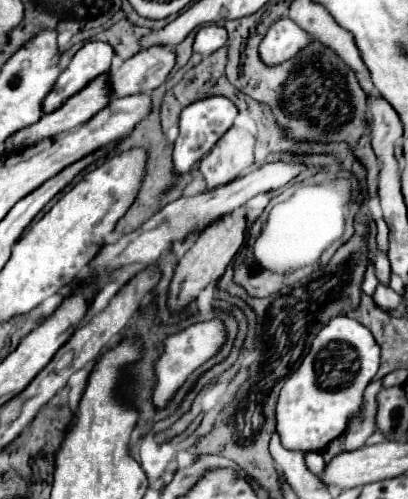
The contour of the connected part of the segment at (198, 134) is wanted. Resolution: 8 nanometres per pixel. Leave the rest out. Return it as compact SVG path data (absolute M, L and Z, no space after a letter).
M208 97L208 99L202 99L202 101L188 105L182 111L180 135L174 143L174 169L176 169L176 173L180 173L180 175L188 173L190 167L200 157L204 157L216 145L216 141L232 127L236 115L238 115L238 109L226 97Z

